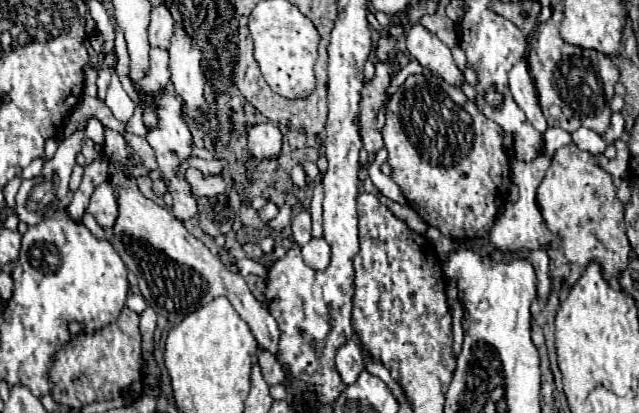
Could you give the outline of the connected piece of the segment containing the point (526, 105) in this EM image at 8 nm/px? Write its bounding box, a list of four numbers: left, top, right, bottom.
[509,61,547,133]

